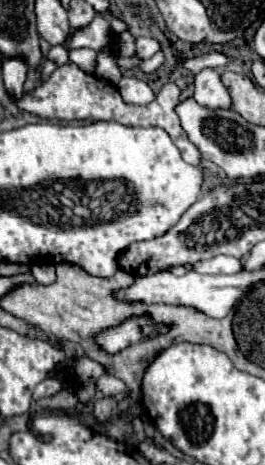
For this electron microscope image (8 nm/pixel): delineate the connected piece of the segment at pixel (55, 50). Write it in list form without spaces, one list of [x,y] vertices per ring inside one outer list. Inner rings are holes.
[[[51,46],[47,58],[53,60],[57,66],[63,66],[69,62],[69,48],[67,46]]]

